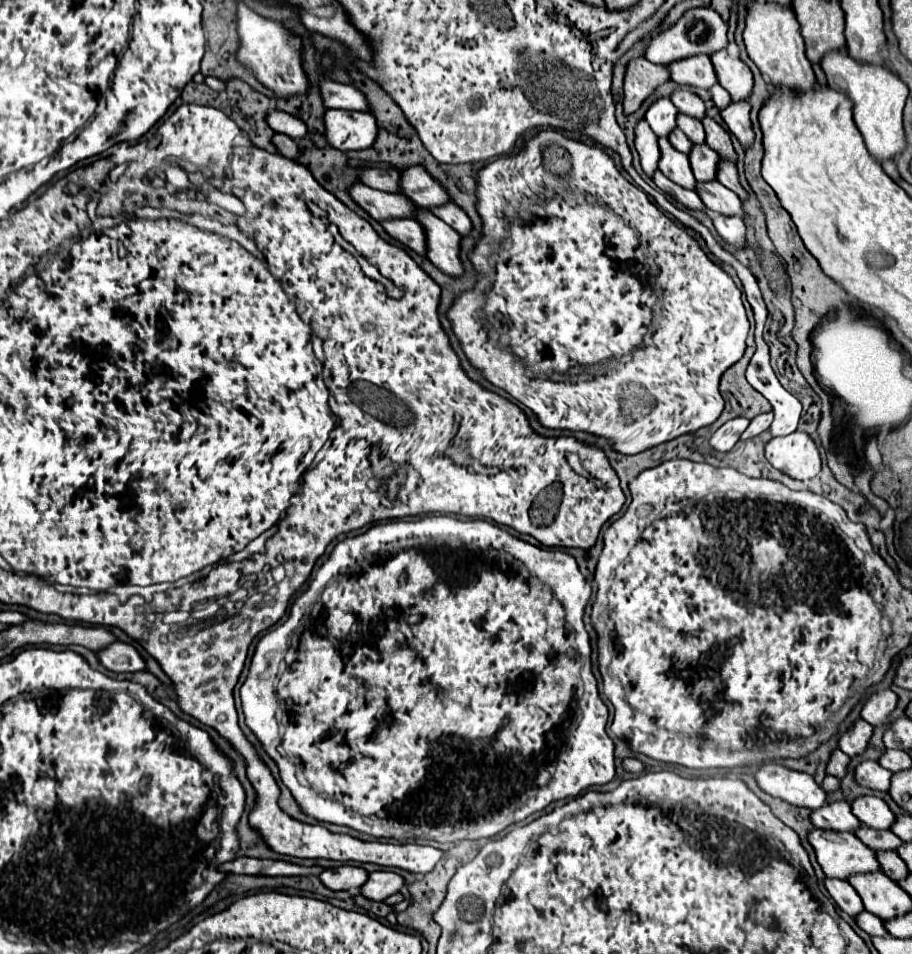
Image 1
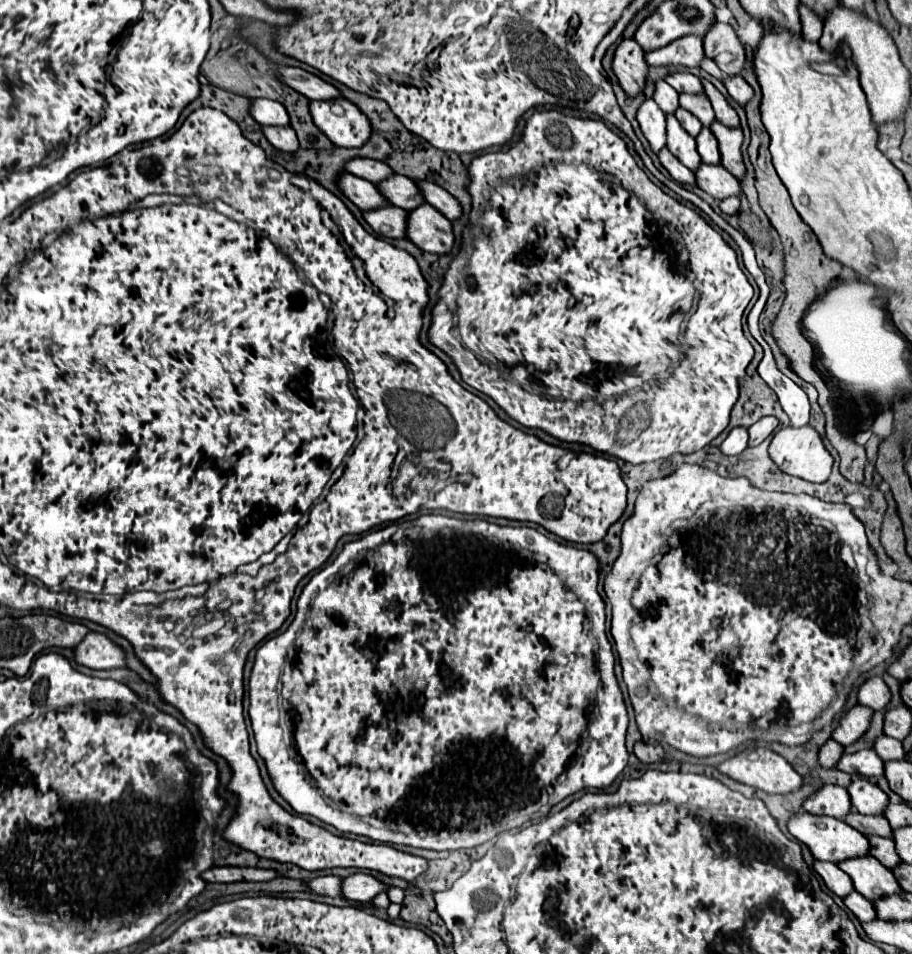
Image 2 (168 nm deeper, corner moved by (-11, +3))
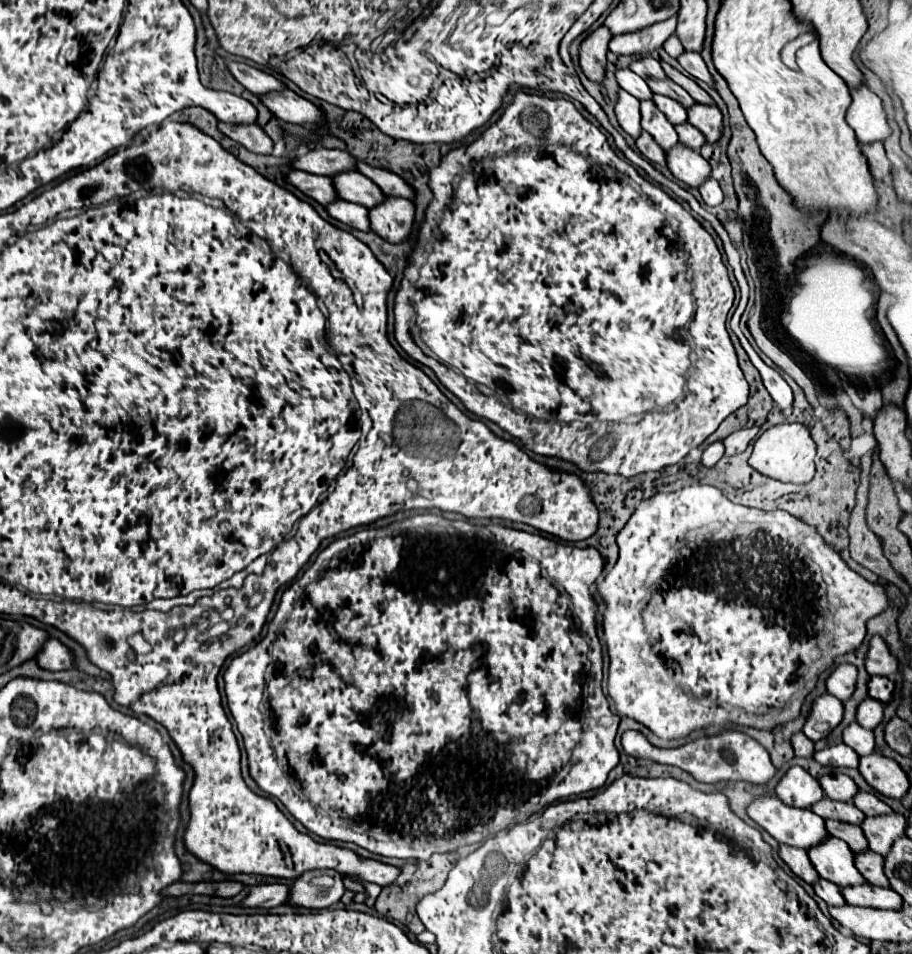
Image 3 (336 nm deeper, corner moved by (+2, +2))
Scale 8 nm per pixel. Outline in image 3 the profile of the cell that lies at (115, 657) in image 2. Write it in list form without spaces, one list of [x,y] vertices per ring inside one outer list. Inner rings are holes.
[[[50,639],[46,643],[46,647],[42,647],[42,651],[38,653],[36,659],[38,659],[40,667],[44,667],[48,671],[60,671],[60,669],[76,667],[74,653],[64,643],[60,643],[58,639]]]

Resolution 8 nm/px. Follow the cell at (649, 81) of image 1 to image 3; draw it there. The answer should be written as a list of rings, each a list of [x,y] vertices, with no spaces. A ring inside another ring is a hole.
[[[602,25],[592,35],[588,35],[584,39],[582,47],[580,47],[580,67],[582,67],[582,73],[590,81],[594,81],[594,83],[602,83],[604,81],[604,73],[606,73],[606,53],[608,53],[610,39],[612,39],[612,35]]]

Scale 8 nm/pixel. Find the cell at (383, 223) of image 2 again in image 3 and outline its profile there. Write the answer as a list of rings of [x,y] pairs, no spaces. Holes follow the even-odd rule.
[[[338,201],[338,203],[330,203],[326,207],[326,211],[330,213],[330,217],[354,227],[354,229],[360,229],[360,231],[372,231],[370,229],[370,217],[368,217],[368,209],[366,207],[358,207],[356,203],[348,203],[348,201]]]

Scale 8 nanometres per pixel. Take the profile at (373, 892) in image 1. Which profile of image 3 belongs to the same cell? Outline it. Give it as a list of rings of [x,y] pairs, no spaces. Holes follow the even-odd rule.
[[[308,871],[300,875],[290,887],[290,905],[302,905],[308,909],[326,909],[342,899],[346,887],[338,871]]]

